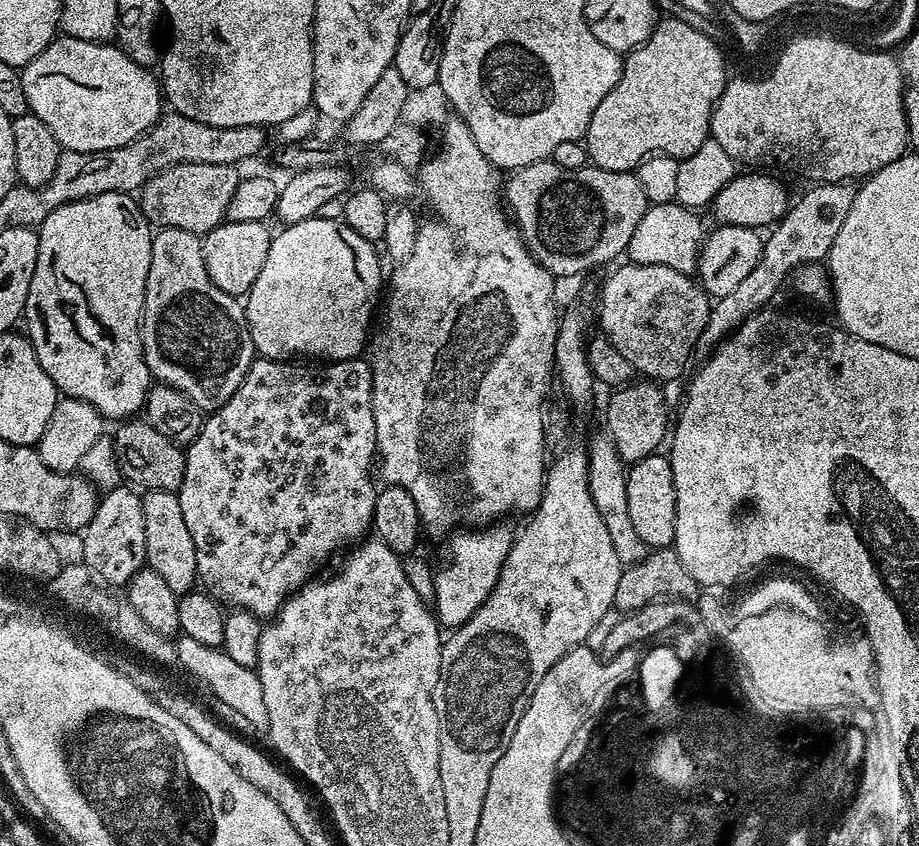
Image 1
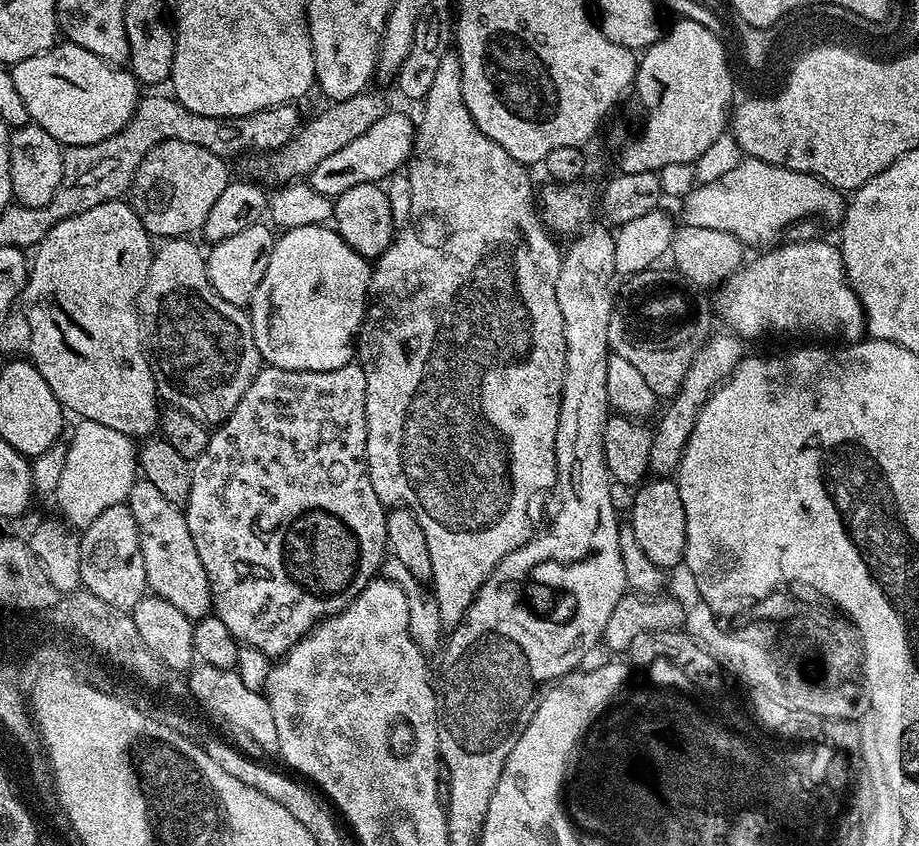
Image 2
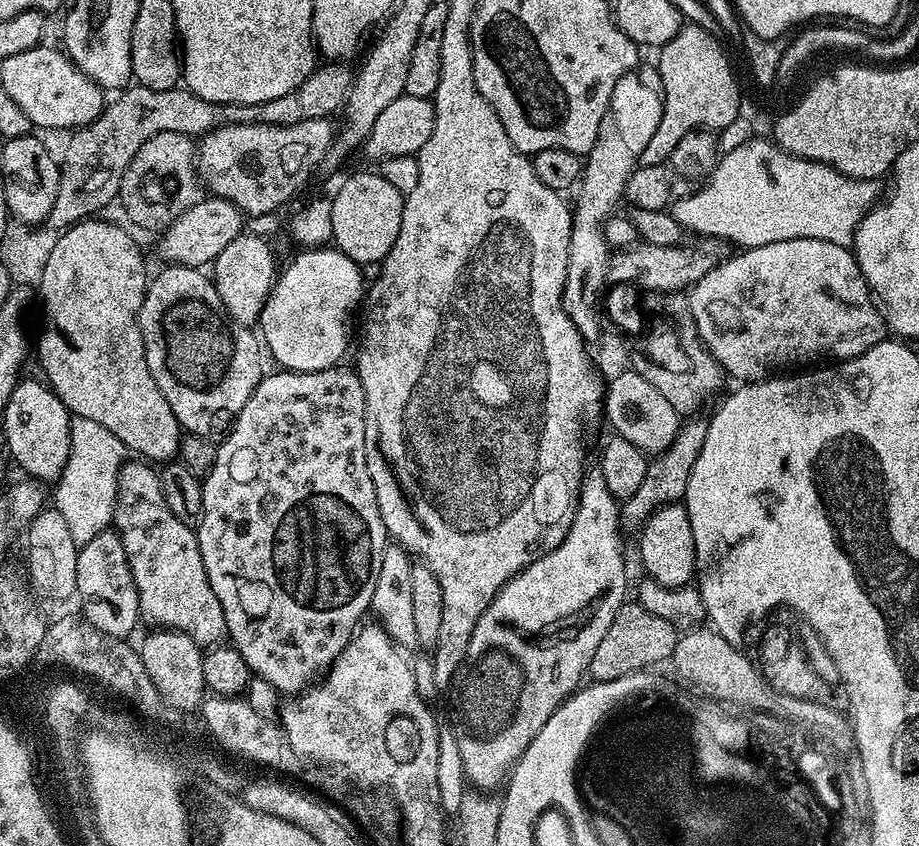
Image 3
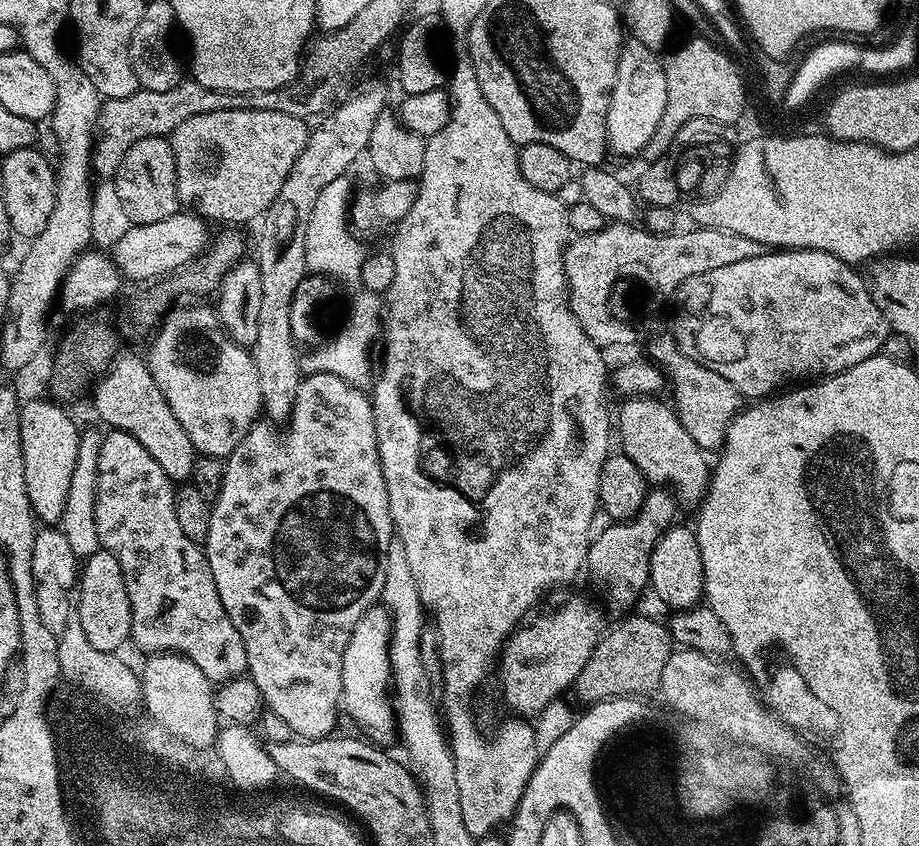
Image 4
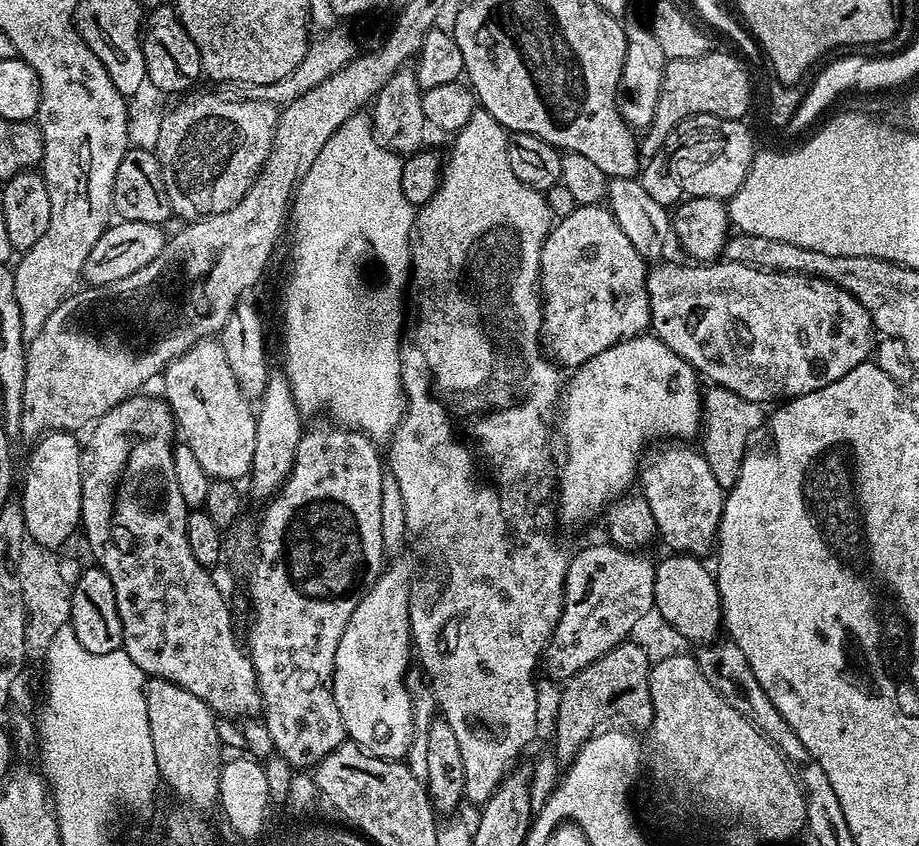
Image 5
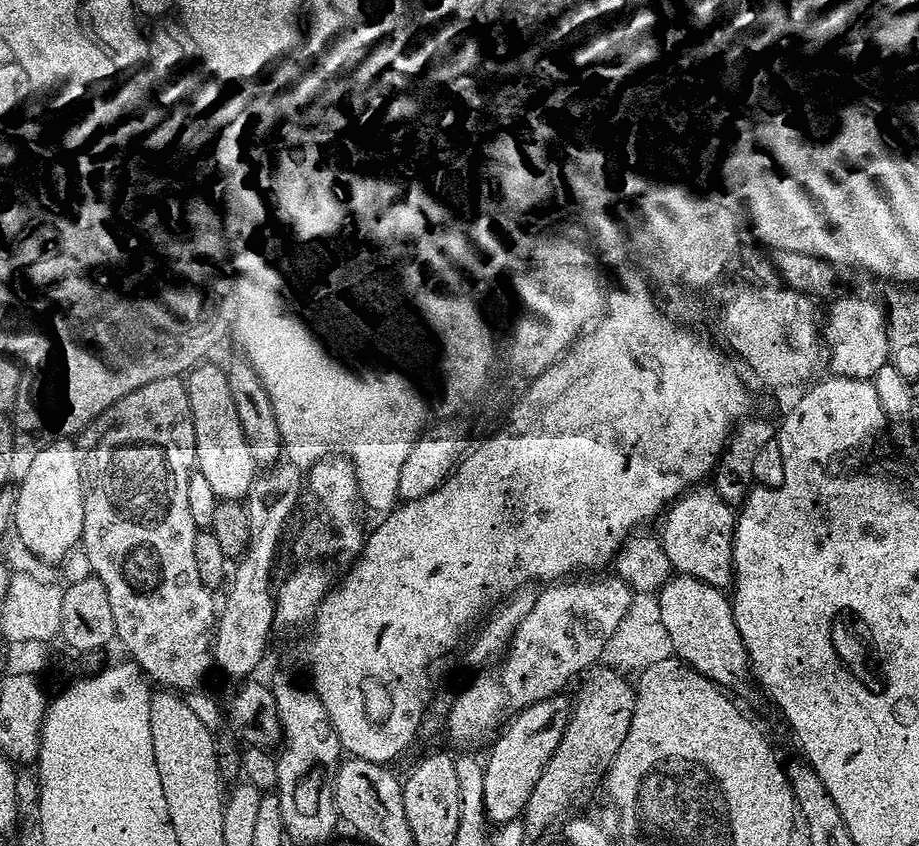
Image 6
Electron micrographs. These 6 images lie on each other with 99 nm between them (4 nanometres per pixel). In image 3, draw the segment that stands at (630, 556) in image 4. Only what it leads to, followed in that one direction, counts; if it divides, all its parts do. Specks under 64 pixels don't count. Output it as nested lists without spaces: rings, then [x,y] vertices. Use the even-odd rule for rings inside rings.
[[[696,414],[685,419],[680,425],[674,442],[666,450],[655,453],[648,461],[646,478],[642,478],[642,483],[638,485],[638,490],[634,495],[623,501],[620,518],[625,525],[628,524],[633,530],[639,529],[650,518],[650,514],[656,508],[661,508],[664,504],[674,504],[683,501],[686,494],[686,482],[690,482],[690,470],[694,470],[694,462],[702,450],[702,442],[706,442],[706,430],[708,420],[703,415]]]

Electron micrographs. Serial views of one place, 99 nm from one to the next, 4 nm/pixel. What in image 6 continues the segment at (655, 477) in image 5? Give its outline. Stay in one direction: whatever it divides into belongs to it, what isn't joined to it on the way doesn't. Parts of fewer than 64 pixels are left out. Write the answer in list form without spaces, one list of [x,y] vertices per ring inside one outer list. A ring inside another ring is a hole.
[[[697,486],[688,489],[667,505],[663,513],[664,525],[658,529],[660,545],[670,558],[673,573],[693,576],[710,586],[724,590],[733,583],[732,543],[736,537],[737,513],[727,504],[712,486]]]

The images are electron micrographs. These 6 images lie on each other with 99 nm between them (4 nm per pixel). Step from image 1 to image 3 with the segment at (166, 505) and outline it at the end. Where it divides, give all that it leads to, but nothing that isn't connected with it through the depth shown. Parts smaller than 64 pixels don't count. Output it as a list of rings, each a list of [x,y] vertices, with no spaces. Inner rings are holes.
[[[132,458],[121,466],[112,524],[120,533],[130,562],[134,586],[138,590],[141,621],[145,625],[152,624],[148,626],[187,632],[201,646],[219,645],[228,631],[222,602],[218,602],[218,594],[214,594],[206,578],[206,566],[202,566],[195,531],[178,522],[170,506],[166,506],[159,471],[151,463]]]

